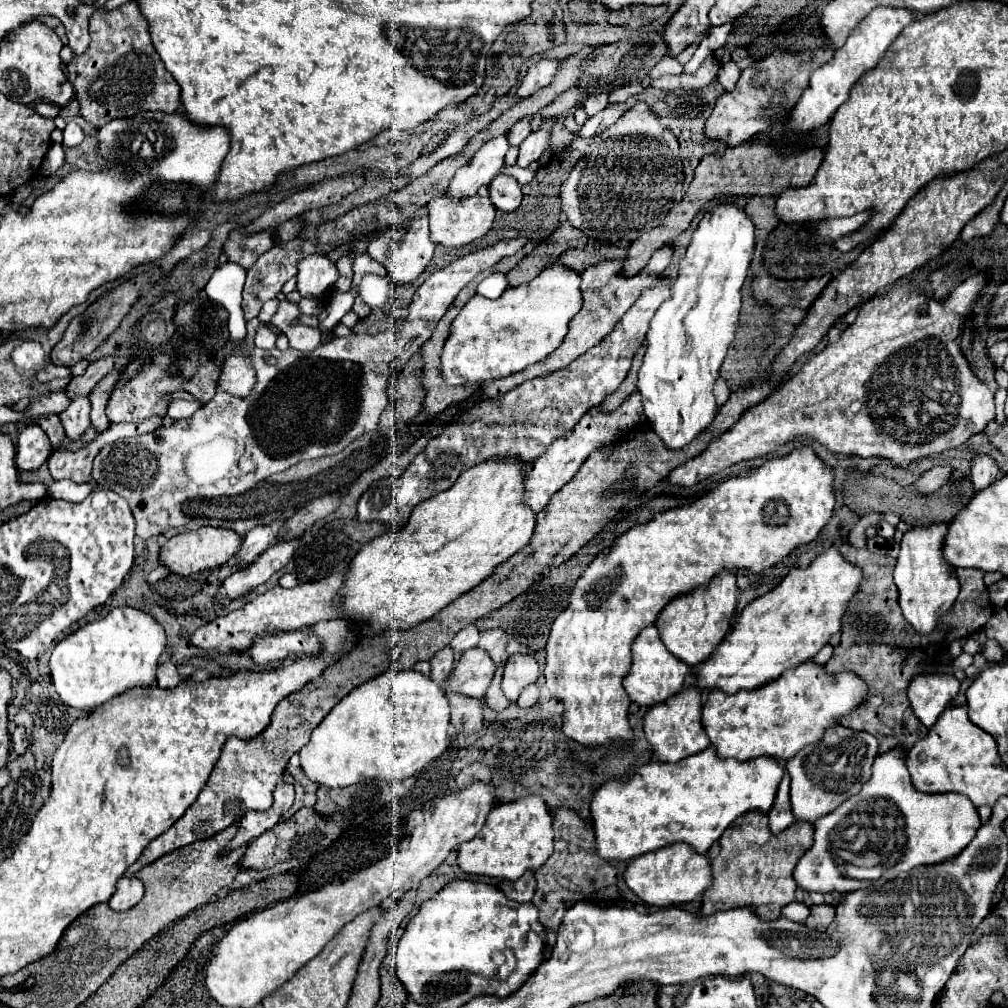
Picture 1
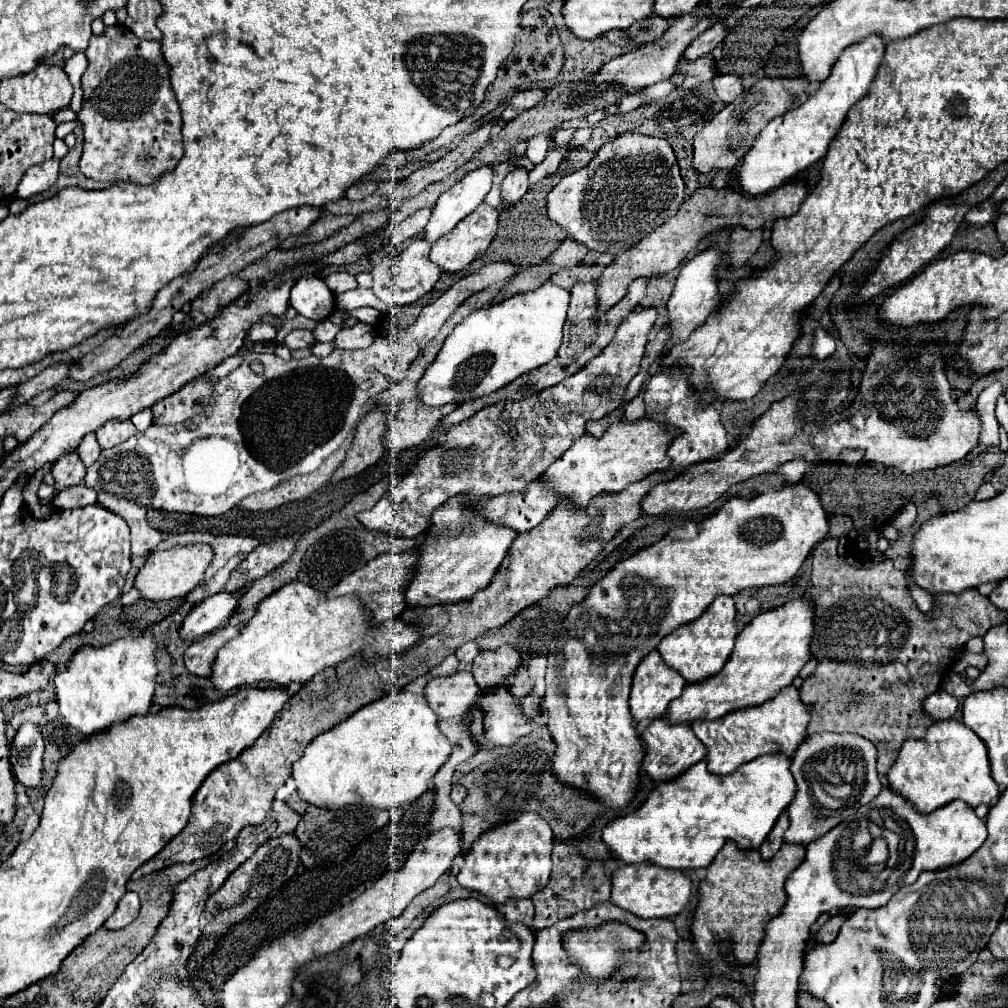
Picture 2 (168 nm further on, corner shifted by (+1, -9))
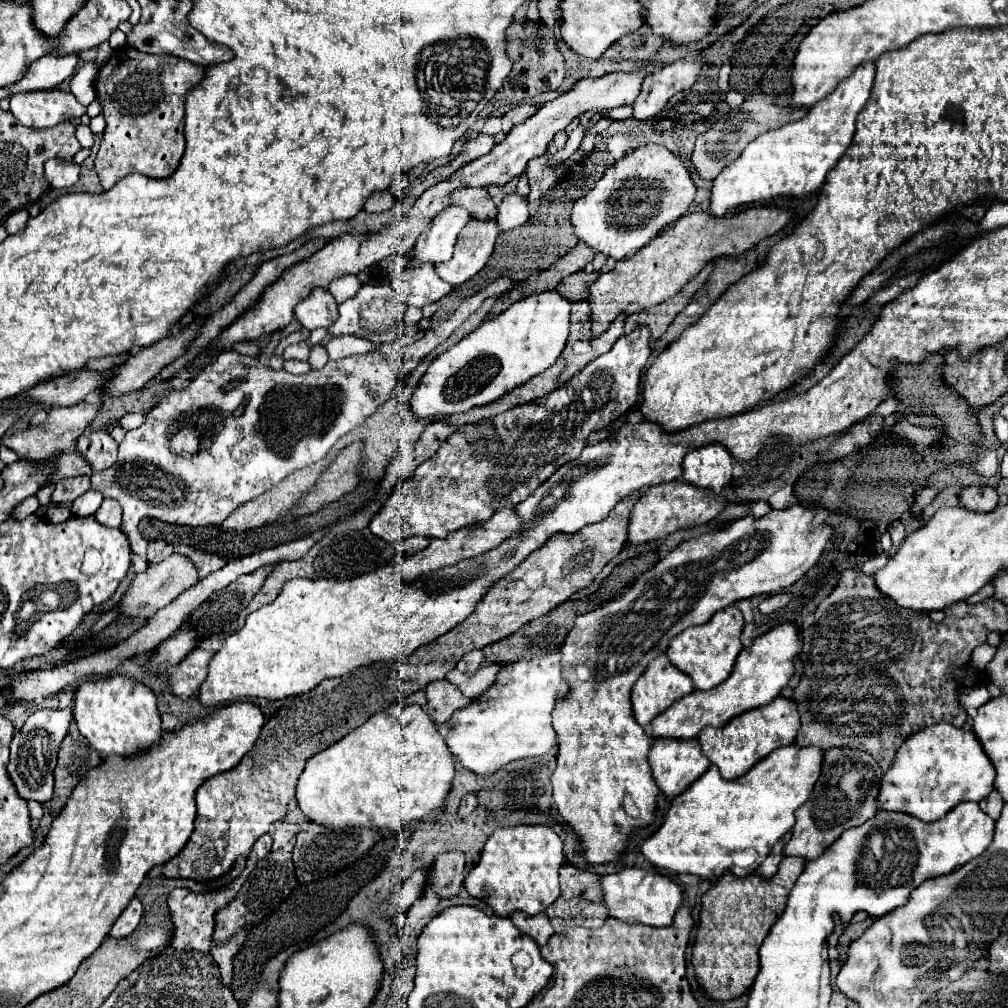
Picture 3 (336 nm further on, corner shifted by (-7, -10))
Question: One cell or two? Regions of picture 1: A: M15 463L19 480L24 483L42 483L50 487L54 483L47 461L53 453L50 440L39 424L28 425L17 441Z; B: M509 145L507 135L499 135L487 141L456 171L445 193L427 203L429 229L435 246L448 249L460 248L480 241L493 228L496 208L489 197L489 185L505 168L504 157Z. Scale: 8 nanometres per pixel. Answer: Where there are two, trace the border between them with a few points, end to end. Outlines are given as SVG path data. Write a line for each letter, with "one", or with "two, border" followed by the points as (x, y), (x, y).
A: two, border (46, 464), (42, 464), (33, 470), (18, 470)
B: two, border (488, 186), (484, 185), (471, 196), (461, 199), (454, 199), (443, 193)

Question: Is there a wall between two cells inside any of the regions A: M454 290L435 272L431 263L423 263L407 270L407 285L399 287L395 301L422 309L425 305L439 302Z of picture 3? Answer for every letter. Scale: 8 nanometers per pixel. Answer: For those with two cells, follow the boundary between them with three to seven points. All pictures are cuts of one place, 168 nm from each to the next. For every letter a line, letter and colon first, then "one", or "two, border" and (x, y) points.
A: one

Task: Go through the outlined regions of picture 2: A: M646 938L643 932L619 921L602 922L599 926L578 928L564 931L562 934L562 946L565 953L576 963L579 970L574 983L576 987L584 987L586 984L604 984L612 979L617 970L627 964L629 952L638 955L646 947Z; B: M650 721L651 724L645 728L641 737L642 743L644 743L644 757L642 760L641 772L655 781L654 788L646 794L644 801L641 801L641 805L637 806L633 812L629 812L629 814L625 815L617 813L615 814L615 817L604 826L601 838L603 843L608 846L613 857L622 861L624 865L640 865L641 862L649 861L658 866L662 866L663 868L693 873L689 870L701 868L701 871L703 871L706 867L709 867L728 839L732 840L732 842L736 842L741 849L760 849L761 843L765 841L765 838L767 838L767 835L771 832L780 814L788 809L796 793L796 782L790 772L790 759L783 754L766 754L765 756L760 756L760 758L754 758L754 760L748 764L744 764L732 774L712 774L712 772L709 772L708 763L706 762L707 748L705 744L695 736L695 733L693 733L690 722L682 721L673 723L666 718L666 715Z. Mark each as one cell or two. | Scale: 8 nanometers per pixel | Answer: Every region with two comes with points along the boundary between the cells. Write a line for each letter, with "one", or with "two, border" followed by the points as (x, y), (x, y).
A: one
B: two, border (705, 759), (697, 761), (679, 775), (665, 781), (655, 782)

